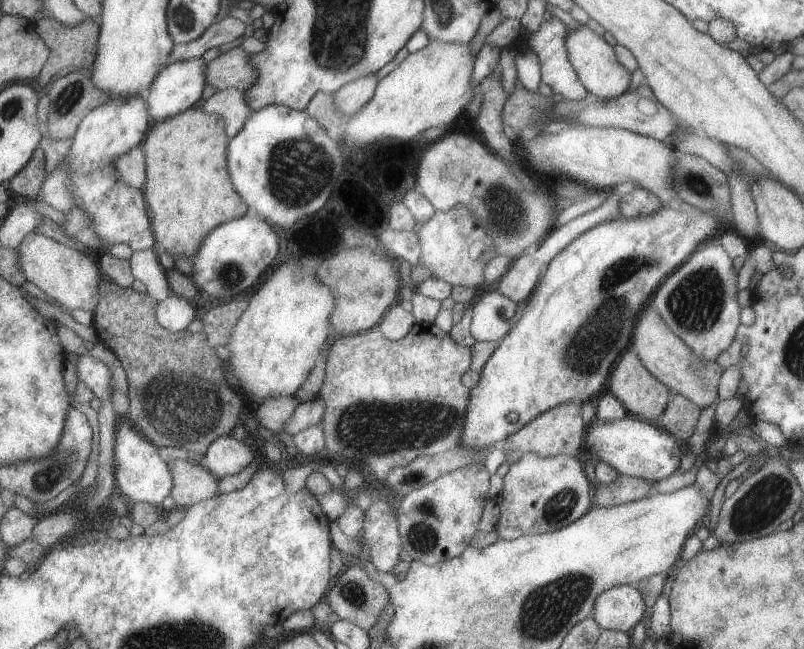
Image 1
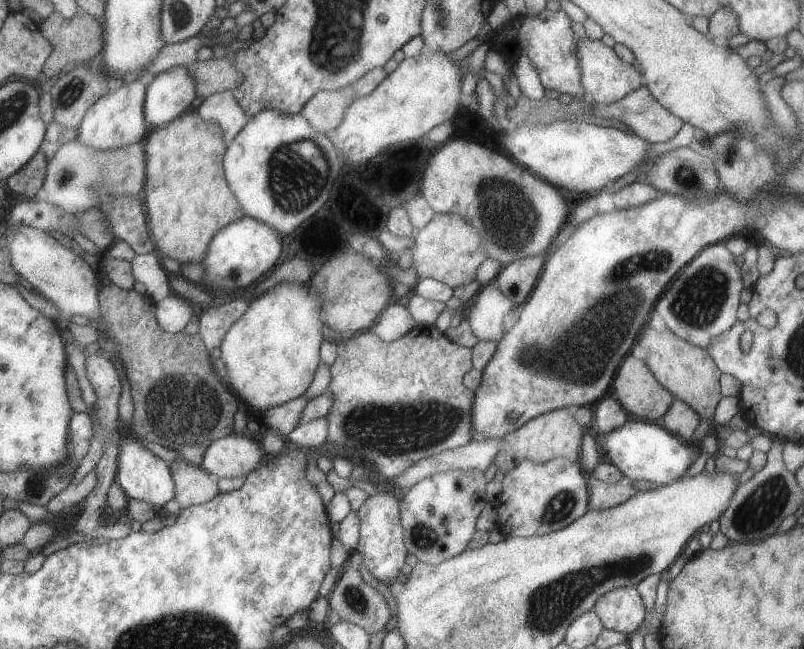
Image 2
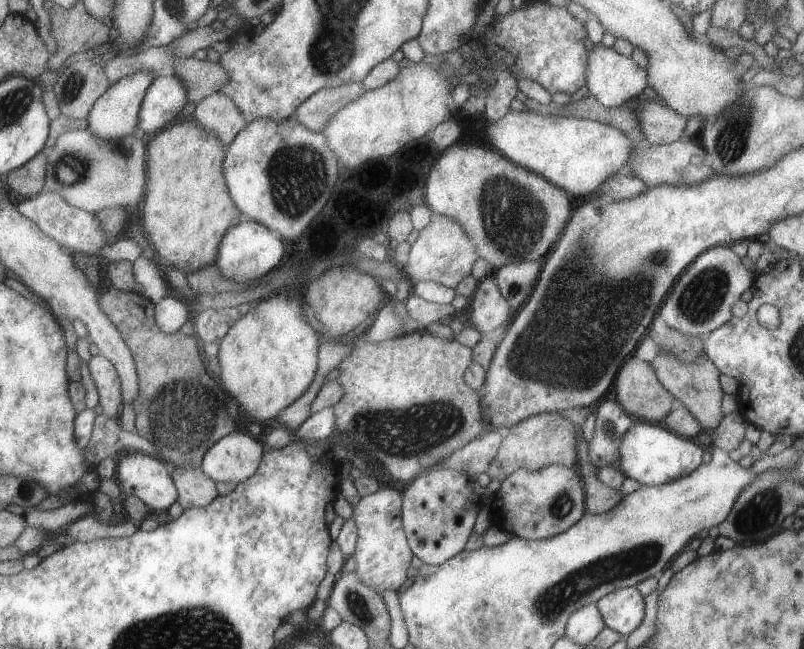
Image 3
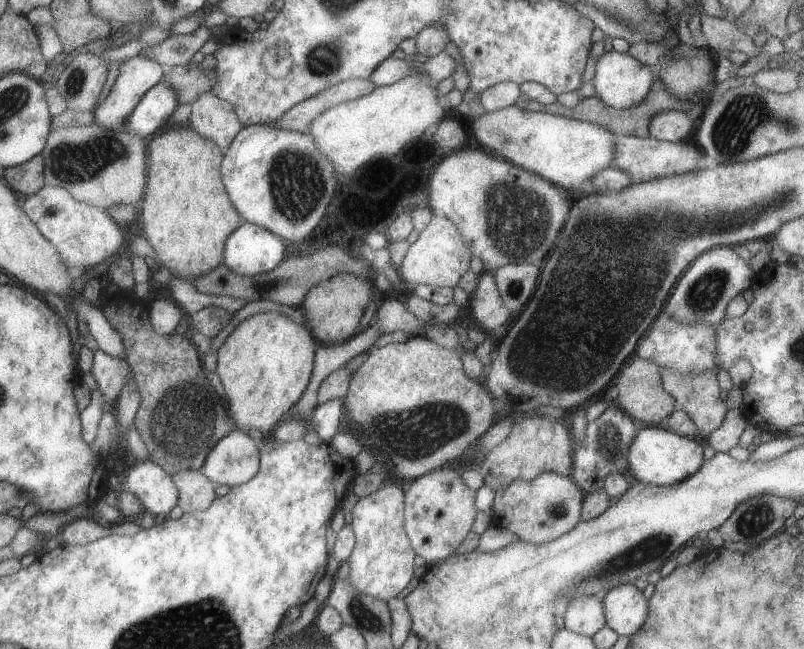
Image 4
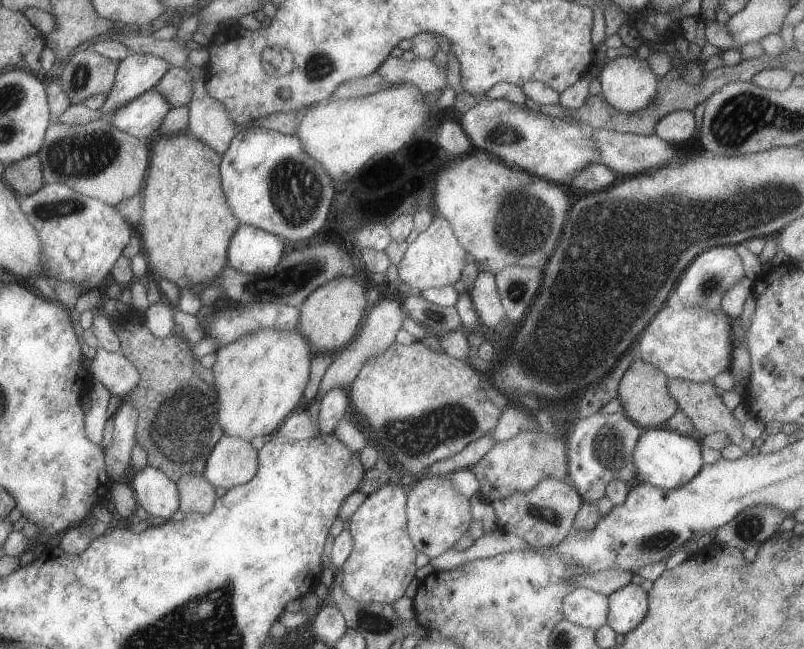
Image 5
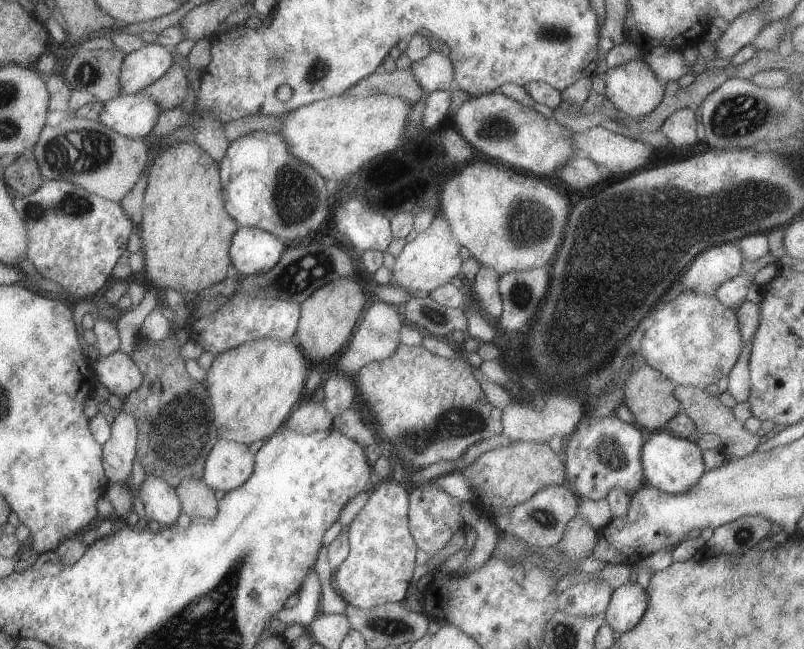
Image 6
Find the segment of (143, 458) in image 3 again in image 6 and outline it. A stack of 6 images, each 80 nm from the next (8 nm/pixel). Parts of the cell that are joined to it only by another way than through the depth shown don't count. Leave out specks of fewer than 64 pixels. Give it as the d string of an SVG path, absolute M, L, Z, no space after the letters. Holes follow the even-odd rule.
M145 476L139 486L139 500L144 507L144 519L155 521L160 528L176 525L181 513L179 498L169 484L159 480L157 476Z

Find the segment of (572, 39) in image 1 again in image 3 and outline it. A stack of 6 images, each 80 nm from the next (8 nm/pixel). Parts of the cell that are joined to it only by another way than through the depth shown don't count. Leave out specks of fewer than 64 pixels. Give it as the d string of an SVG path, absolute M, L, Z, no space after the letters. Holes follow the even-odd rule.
M598 43L593 45L591 51L586 52L586 73L585 82L589 94L595 97L595 100L601 104L601 106L618 107L623 103L627 103L629 100L637 98L638 94L648 85L646 79L646 68L639 67L631 57L623 56L619 54L613 47L605 47Z

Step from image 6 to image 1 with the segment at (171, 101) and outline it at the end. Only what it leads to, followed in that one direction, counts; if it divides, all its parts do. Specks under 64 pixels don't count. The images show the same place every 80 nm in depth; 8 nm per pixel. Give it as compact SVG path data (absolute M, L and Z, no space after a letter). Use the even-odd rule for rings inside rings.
M236 46L221 53L204 68L206 84L210 84L218 91L229 87L235 87L246 91L257 78L257 71L250 63L250 54Z

